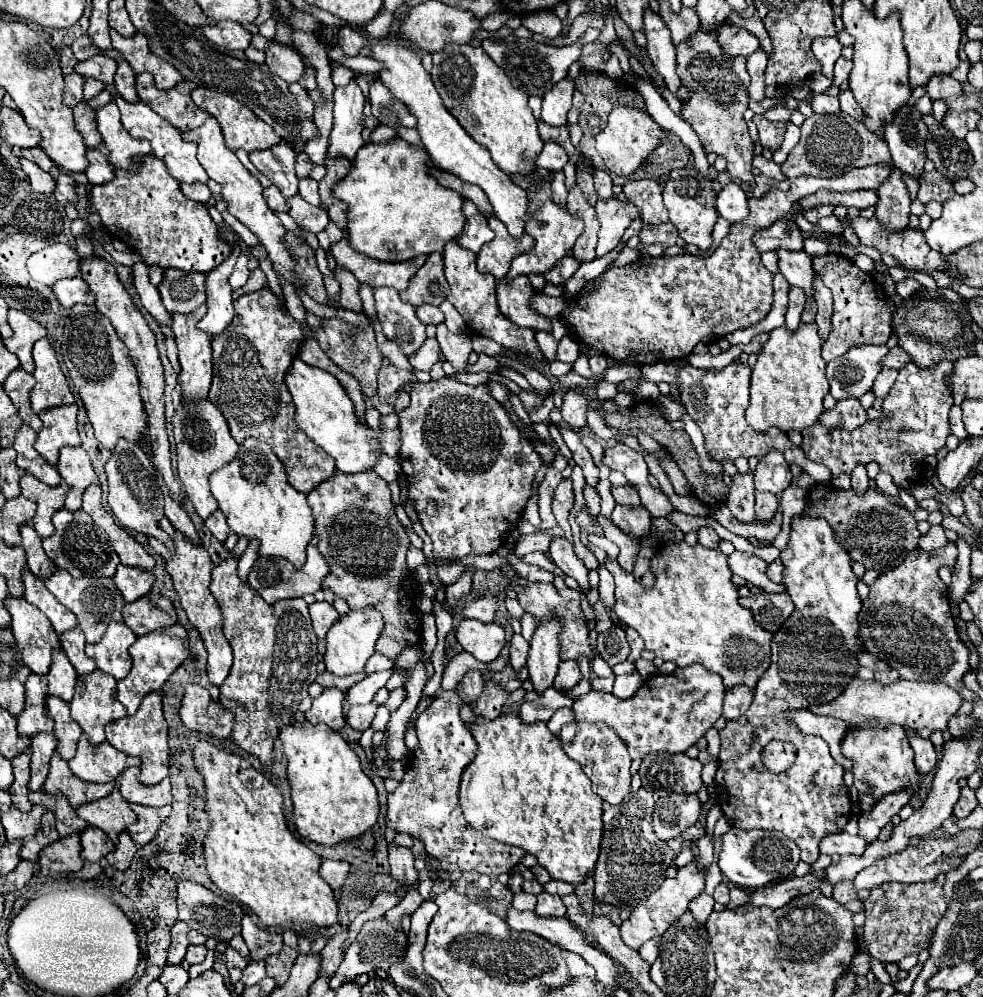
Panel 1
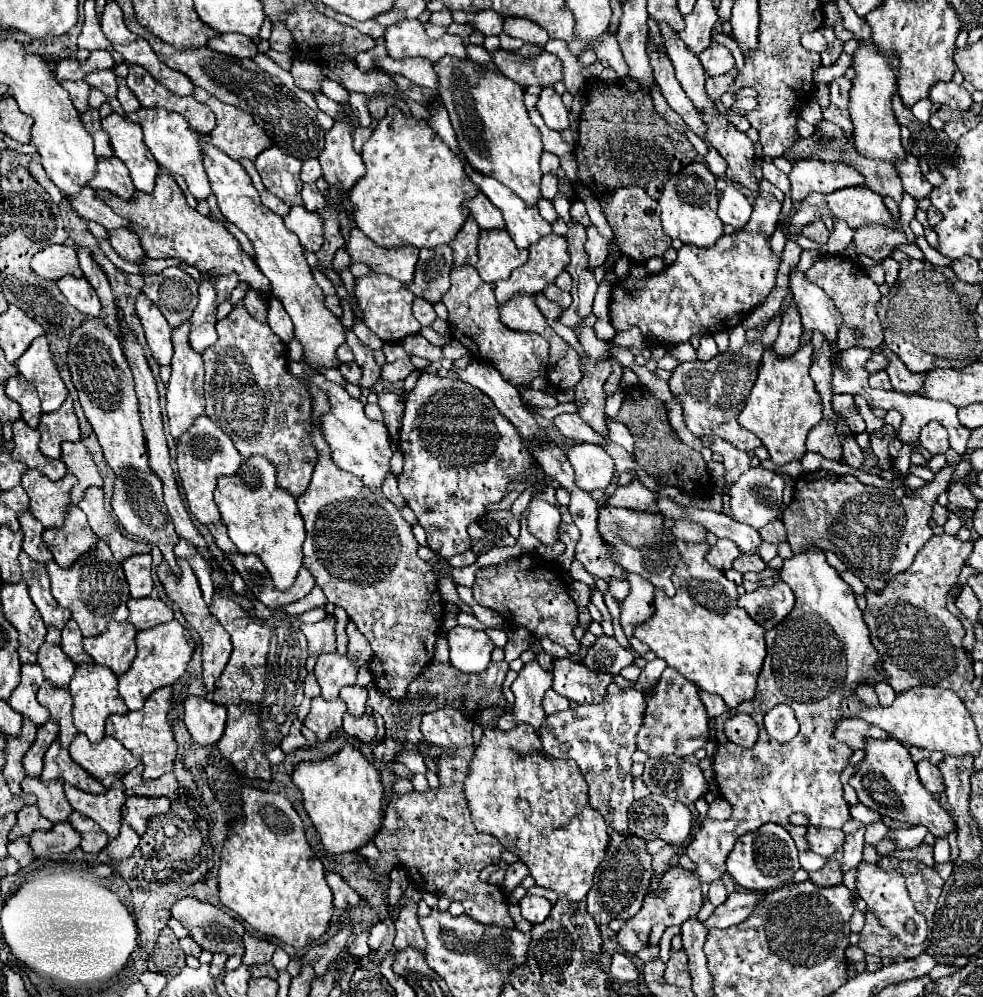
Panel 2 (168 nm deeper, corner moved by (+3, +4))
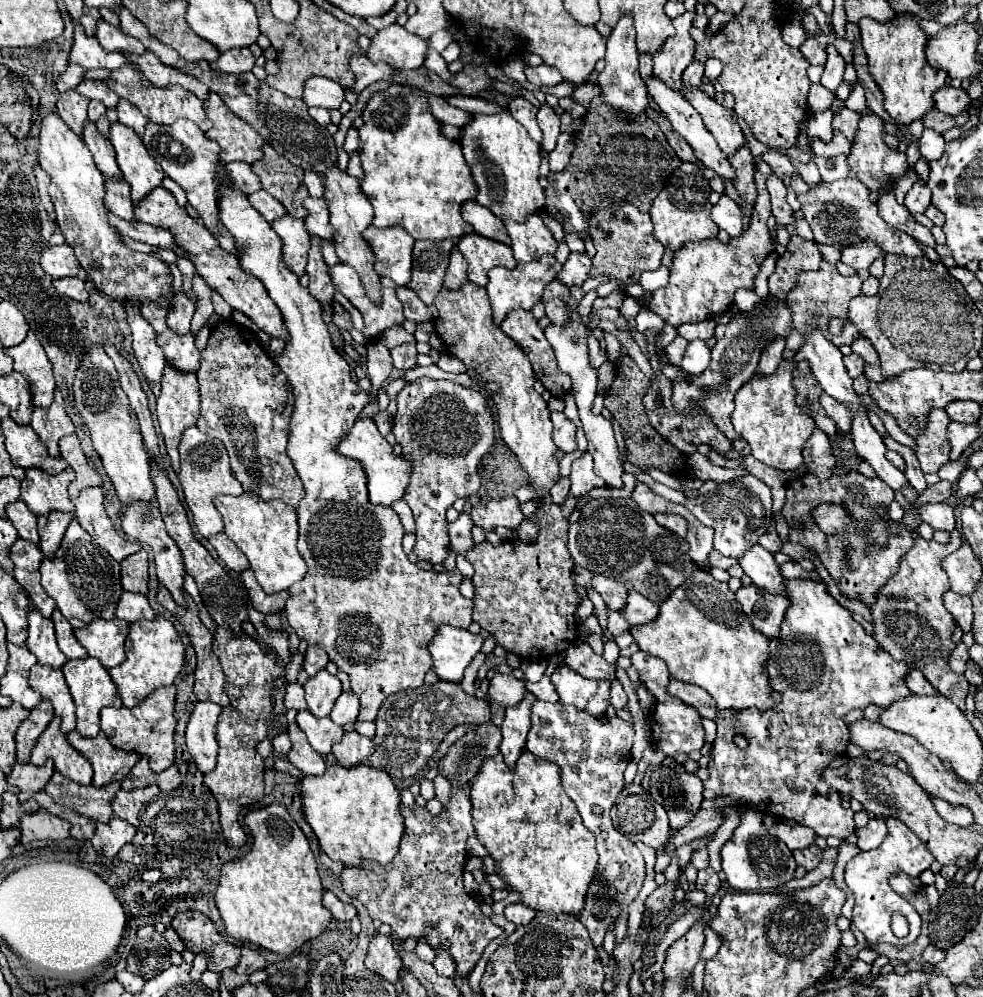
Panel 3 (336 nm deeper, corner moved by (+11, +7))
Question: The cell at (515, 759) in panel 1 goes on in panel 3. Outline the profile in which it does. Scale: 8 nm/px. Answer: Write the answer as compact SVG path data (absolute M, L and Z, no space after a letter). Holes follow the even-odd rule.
M524 752L518 758L516 768L510 770L502 756L494 756L482 764L482 772L474 778L474 784L470 786L470 800L476 836L492 856L496 874L506 882L508 890L518 892L520 902L532 910L548 914L578 914L584 908L584 898L598 864L596 840L564 792L556 764L548 760L534 760L530 752Z

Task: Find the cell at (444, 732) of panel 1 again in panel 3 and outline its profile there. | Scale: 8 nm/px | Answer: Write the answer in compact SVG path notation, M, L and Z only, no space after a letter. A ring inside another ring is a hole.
M452 782L452 798L442 808L440 816L432 816L426 808L404 808L404 836L400 850L390 864L380 868L378 864L366 864L366 868L344 868L342 890L360 900L370 918L392 926L392 934L398 940L424 938L430 948L446 950L456 962L456 976L468 976L480 960L484 948L504 934L494 926L490 918L478 918L480 904L462 886L462 872L466 862L466 840L474 834L470 816L470 798Z

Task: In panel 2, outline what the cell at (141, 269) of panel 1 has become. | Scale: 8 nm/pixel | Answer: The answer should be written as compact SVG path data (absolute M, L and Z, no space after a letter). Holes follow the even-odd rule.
M142 293L136 299L136 311L138 311L138 317L142 321L146 341L152 349L154 359L158 361L158 365L170 365L170 359L172 359L170 333L172 333L172 329L166 323L162 311L158 311L158 307Z

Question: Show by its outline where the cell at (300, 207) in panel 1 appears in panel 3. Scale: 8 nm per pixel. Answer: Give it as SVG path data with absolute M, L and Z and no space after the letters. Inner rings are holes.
M284 216L272 224L274 232L282 240L282 258L290 272L298 278L304 274L308 250L310 250L310 234L304 228L304 222L292 216Z

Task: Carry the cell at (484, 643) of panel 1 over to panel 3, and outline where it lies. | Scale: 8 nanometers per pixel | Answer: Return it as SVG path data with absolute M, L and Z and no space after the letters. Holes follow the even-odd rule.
M442 626L428 644L432 654L432 668L440 680L460 682L466 666L482 648L482 636L470 634L464 628Z

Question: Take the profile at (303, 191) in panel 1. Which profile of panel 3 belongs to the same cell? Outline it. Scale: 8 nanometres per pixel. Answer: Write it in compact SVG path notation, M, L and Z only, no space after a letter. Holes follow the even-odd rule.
M308 196L304 200L304 208L308 210L308 216L304 220L306 224L306 230L314 236L320 236L320 238L326 238L330 240L334 236L334 228L330 226L330 214L328 214L328 204L326 200L322 198L312 198Z

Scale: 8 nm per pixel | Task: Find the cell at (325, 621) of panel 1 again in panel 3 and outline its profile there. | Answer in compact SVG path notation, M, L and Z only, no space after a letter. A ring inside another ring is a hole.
M308 648L306 650L306 660L304 660L304 670L306 674L312 678L318 670L326 668L328 660L326 660L326 652L322 652L322 648Z

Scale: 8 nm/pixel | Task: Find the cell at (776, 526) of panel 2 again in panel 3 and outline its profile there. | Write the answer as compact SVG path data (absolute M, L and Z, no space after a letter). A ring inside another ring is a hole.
M766 532L766 534L758 540L758 544L764 546L764 548L766 548L768 552L772 552L772 554L780 552L780 548L782 548L782 540L780 540L780 536L778 536L776 532Z

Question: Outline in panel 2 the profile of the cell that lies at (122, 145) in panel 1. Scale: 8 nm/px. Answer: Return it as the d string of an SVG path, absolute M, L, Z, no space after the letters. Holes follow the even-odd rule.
M110 113L102 119L102 129L110 137L114 155L130 171L136 189L150 193L160 169L148 147L142 143L142 127L138 127L138 123L128 123L118 113Z

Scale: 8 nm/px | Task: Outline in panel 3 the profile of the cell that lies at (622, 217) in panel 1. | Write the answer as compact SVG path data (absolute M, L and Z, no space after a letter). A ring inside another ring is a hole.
M570 254L556 280L568 288L582 286L582 282L588 278L590 268L592 268L592 260L586 254Z

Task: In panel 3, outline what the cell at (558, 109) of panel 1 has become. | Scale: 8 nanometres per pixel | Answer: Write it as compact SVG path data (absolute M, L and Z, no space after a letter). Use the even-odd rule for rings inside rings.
M542 104L538 110L538 126L542 130L542 150L552 152L556 148L556 140L560 136L560 118L548 104Z

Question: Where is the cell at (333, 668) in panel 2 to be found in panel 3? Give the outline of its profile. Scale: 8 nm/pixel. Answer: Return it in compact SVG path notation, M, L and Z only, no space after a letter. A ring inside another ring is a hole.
M320 670L314 678L308 678L308 682L304 684L304 690L306 690L308 710L316 718L324 718L330 714L332 706L342 694L342 684L336 676L328 674L326 670Z

